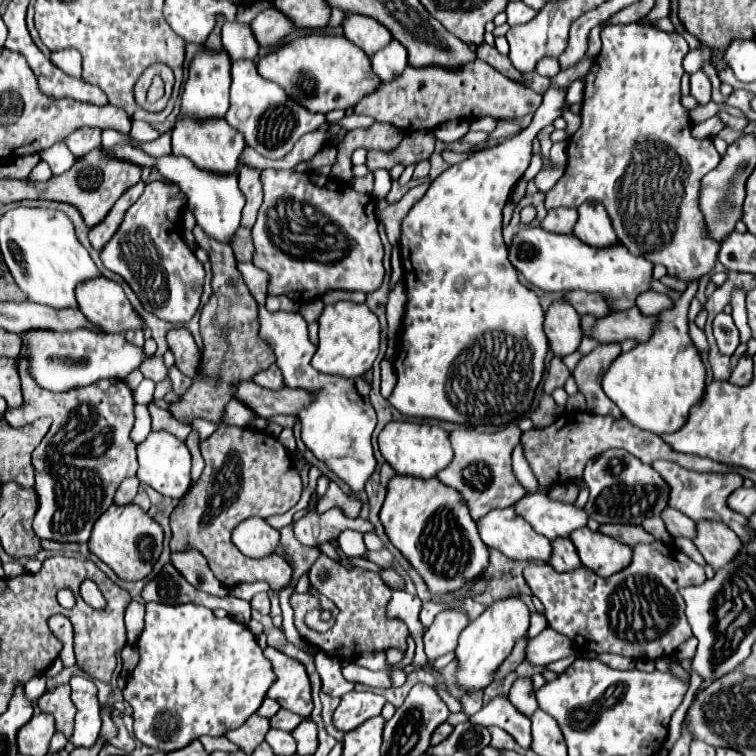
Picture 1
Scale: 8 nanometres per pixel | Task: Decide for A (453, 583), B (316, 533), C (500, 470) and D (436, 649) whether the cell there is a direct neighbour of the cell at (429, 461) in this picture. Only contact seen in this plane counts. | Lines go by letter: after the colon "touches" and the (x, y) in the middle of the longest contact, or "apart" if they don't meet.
A: touches (416, 477)
B: apart
C: touches (453, 455)
D: apart

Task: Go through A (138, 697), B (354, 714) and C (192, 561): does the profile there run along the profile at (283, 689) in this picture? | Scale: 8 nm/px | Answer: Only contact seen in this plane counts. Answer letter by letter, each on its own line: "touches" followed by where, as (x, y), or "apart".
A: touches (273, 671)
B: apart
C: apart

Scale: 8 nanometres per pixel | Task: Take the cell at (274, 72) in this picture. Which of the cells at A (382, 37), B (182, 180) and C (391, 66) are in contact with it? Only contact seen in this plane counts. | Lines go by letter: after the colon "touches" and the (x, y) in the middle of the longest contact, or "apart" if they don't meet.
A: touches (357, 45)
B: apart
C: touches (373, 69)

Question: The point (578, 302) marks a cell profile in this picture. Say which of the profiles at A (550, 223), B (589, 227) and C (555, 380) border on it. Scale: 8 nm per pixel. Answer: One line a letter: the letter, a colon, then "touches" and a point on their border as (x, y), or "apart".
A: apart
B: apart
C: apart

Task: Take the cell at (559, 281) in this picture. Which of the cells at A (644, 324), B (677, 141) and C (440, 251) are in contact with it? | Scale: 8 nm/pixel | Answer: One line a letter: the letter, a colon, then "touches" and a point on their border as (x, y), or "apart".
A: touches (622, 310)
B: touches (635, 254)
C: touches (511, 262)

